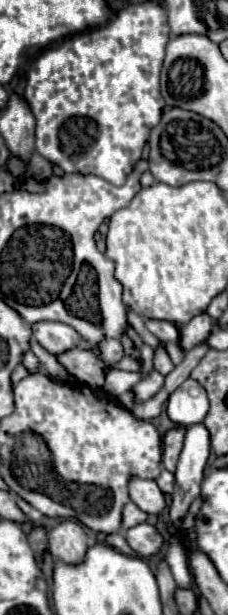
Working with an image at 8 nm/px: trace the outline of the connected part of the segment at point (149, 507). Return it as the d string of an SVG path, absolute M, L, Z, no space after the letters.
M132 478L128 484L128 490L130 490L130 500L146 514L160 514L166 506L164 494L154 480Z

